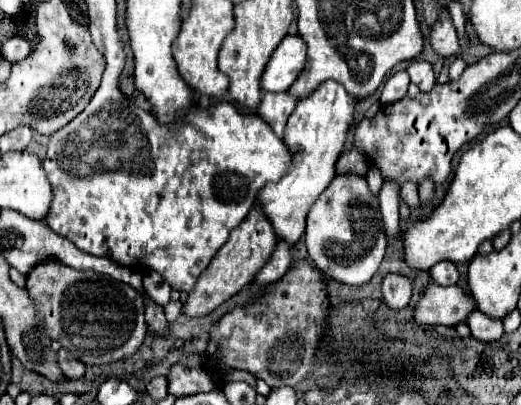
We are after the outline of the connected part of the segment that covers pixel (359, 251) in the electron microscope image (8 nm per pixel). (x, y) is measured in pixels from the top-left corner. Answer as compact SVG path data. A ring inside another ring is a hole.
M337 175L317 197L307 215L305 245L313 263L329 279L347 285L363 285L375 275L385 255L387 237L379 213L379 197L369 191L367 179L363 175Z

